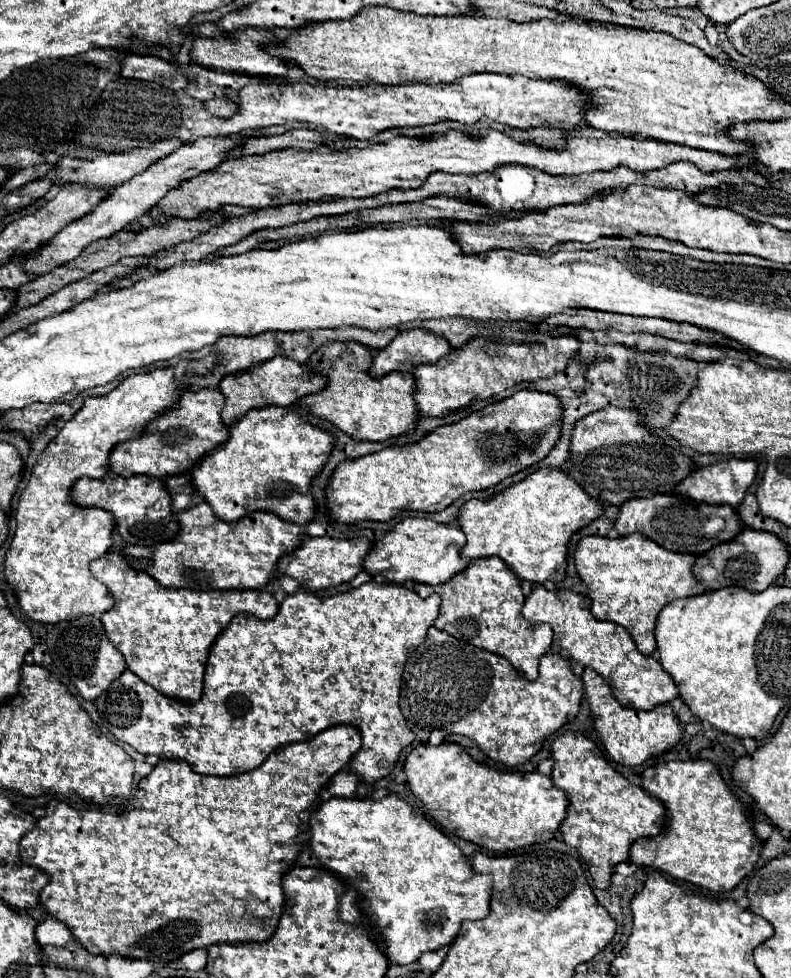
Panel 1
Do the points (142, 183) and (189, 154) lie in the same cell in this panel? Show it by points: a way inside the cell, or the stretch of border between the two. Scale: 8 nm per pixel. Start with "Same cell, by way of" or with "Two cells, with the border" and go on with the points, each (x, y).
Same cell, by way of (175, 173)

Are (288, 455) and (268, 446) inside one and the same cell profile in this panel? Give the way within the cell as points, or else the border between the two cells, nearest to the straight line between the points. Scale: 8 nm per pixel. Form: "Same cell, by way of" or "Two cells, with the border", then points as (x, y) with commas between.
Same cell, by way of (278, 451)

